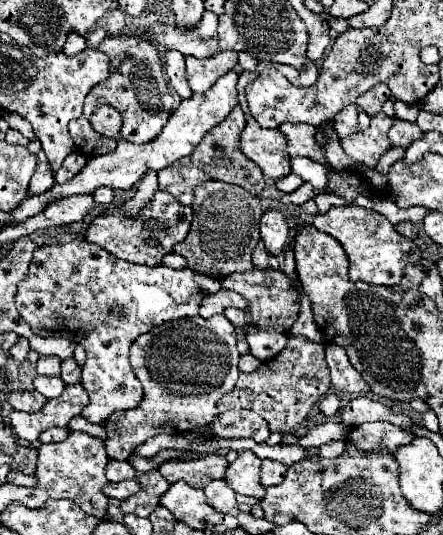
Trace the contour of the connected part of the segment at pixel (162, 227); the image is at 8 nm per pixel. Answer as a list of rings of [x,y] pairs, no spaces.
[[[158,190],[138,220],[124,218],[122,208],[116,206],[112,210],[108,210],[106,214],[98,216],[90,224],[90,228],[86,230],[86,240],[102,246],[106,252],[110,252],[116,258],[122,258],[126,262],[158,266],[162,256],[172,252],[174,244],[178,244],[186,238],[186,234],[190,232],[190,224],[192,224],[192,208],[182,206],[178,200],[172,200],[172,196],[168,196],[166,192]]]

